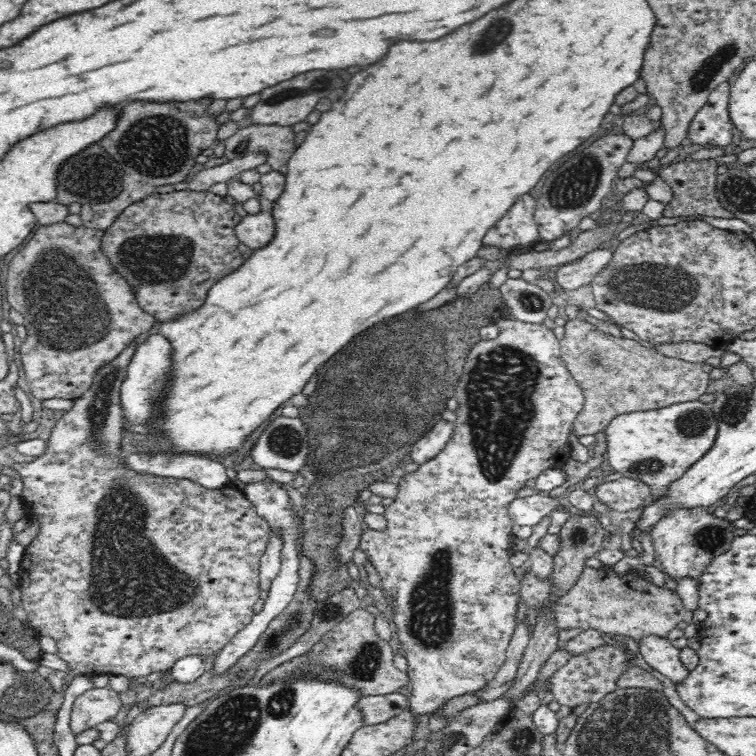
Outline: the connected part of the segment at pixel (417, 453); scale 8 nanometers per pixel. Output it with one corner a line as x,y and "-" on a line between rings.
440,420
430,432
427,432
418,442
413,445
412,452
409,454
414,463
422,465
432,461
450,441
454,432
454,424

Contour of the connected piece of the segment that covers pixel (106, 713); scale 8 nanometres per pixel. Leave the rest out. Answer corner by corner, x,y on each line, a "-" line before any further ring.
109,686
92,688
75,698
71,711
70,728
74,736
92,729
100,722
112,720
122,708
120,693

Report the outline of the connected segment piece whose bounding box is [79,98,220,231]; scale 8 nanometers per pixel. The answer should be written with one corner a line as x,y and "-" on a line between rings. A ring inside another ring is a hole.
212,98
190,102
142,102
132,100
122,108
120,124
108,134
100,146
112,156
123,172
123,187
119,195
108,202
82,205
79,215
83,225
96,230
106,230
114,224
124,208
144,200
159,186
186,181
196,156
217,144
220,125
214,115
206,112

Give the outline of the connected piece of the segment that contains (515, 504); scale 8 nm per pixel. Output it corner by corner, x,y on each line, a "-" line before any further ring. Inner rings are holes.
536,494
512,500
508,506
508,512
515,525
533,528
559,505
558,498

